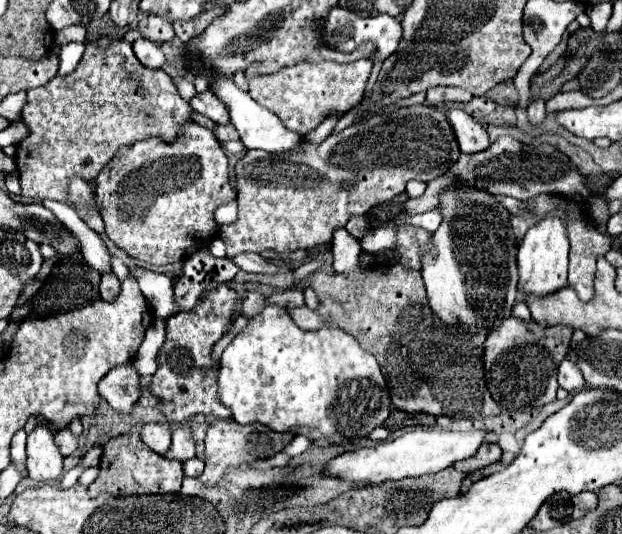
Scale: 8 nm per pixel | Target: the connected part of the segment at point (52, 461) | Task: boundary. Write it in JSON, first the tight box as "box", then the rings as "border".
{"box":[28,423,62,483],"border":[[[40,423],[28,435],[28,477],[34,483],[50,483],[62,477],[62,455],[54,445],[54,435],[48,425]]]}

